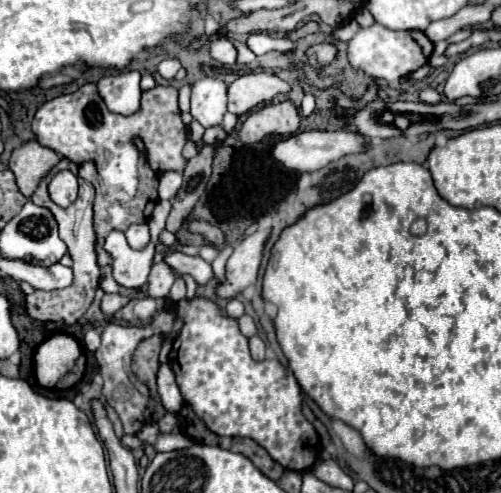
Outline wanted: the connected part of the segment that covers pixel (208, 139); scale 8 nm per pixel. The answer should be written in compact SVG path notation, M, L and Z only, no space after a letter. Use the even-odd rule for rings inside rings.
M222 125L210 127L210 129L206 129L206 133L204 133L202 141L198 143L198 147L202 147L202 145L216 145L216 143L220 143L220 141L224 141L224 139L226 139L226 133L224 133Z

